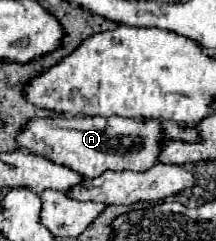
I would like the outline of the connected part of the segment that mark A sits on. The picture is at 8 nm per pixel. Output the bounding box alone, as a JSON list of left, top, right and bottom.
[16,115,198,179]

